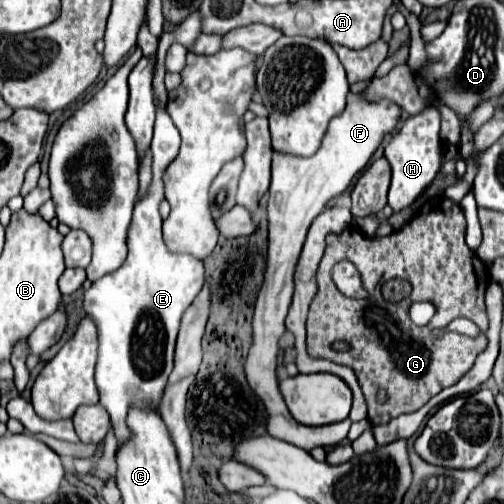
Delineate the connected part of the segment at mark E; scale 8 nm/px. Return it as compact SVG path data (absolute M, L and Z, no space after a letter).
M157 109L151 151L153 151L153 185L149 193L141 201L135 203L133 223L129 225L129 239L127 239L129 255L117 271L103 275L85 291L85 311L97 321L97 327L99 327L99 359L95 367L97 389L101 395L99 403L111 415L117 441L125 441L129 437L125 417L131 405L149 405L151 409L159 407L163 389L173 369L173 349L175 349L181 315L193 303L193 299L197 297L205 281L203 263L191 255L169 253L161 237L163 219L159 215L159 203L163 201L163 171L177 157L177 151L179 151L179 131L173 125L165 109Z

